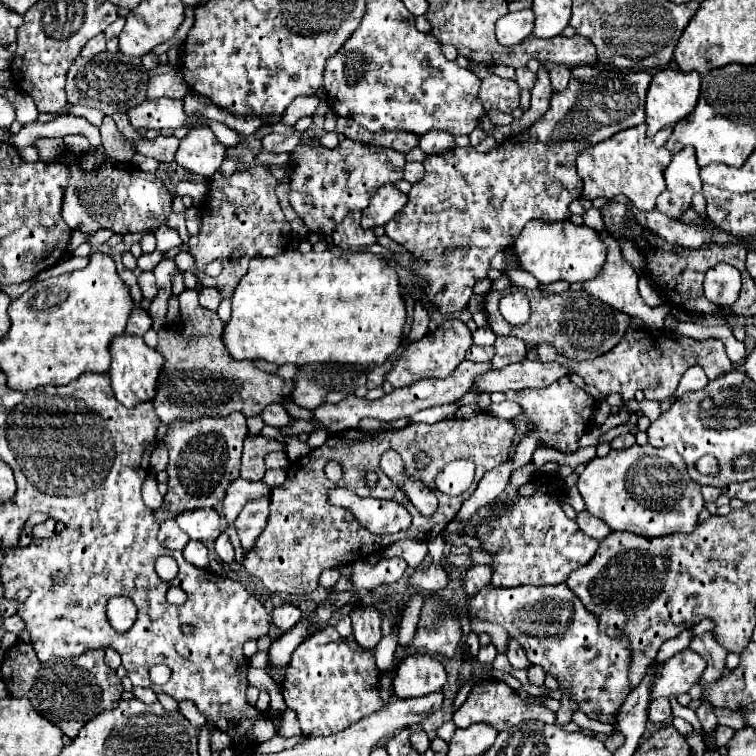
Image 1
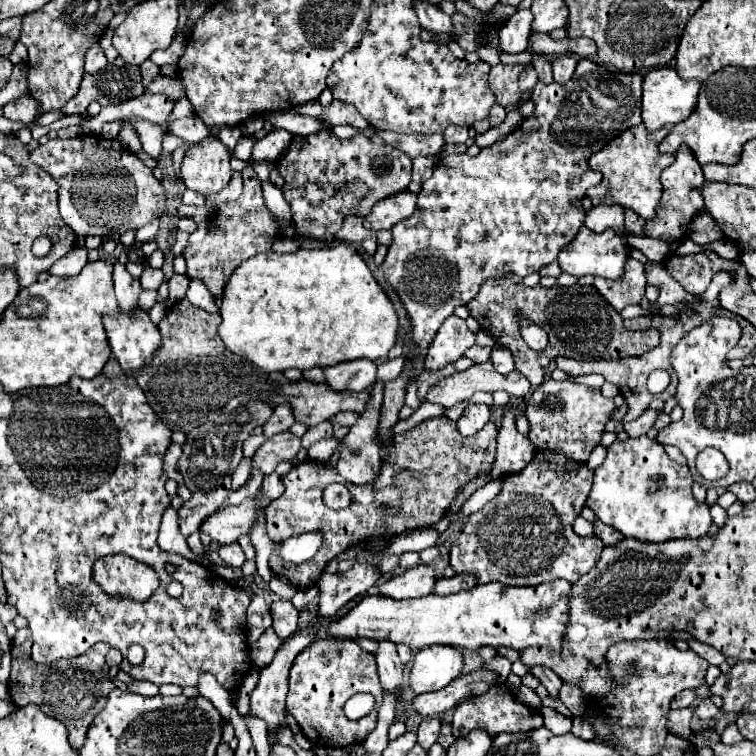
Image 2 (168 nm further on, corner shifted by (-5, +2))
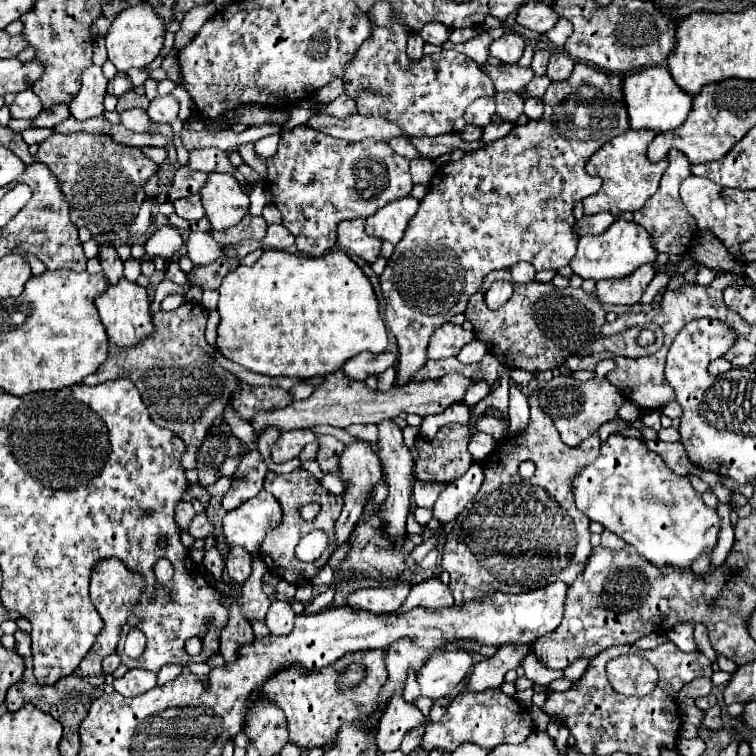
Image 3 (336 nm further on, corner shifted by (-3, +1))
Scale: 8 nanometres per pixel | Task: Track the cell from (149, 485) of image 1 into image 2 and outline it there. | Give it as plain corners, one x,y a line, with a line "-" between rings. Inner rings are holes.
168,506
166,512
164,512
164,518
162,518
162,526
160,526
160,534
158,534
158,544
162,550
166,552
176,552
176,554
182,554
184,558
190,558
194,562
200,562
200,564
208,564
208,562
202,562
196,554
192,554
186,546
186,538
180,534
178,530
178,512

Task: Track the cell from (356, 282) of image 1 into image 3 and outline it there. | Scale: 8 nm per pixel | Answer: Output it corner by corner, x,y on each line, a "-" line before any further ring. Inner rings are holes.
270,249
264,251
252,267
232,269
218,291
218,351
226,359
254,373
308,379
340,371
342,365
360,351
384,353
388,347
388,333
384,321
380,319
372,283
344,251
332,251
322,257
306,257

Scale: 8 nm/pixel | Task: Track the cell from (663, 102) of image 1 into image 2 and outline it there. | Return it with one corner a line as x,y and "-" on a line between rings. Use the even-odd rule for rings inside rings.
658,68
650,70
644,76
644,96
642,96
642,122
650,132
660,130
662,126
674,126
686,120
696,106
700,82
698,80
682,80
674,68

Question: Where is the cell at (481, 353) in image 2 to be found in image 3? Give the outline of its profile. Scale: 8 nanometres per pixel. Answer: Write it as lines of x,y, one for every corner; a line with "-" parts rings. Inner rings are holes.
474,339
472,343
468,343
468,345
462,347
462,351
458,353
458,359
462,363
478,363
486,353
488,353
488,349
484,347
484,343
480,343
478,339

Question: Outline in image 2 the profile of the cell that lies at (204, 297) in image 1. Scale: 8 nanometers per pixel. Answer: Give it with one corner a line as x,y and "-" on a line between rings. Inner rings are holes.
190,280
190,288
188,288
186,298
188,298
194,306
198,306
198,308
202,308
202,310
218,312
216,302
214,302
214,296
210,296
210,292
206,290
206,286
202,286
198,280

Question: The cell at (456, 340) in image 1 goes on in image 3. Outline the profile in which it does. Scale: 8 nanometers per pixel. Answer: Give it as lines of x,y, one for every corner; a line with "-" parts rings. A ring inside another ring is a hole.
444,323
432,333
430,345
428,345
428,357
430,359
444,359
444,357
456,357
460,349
474,339
472,331
462,329
460,325

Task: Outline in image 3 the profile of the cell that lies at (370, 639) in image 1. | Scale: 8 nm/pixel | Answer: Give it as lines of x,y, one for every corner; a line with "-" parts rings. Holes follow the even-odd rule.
396,695
388,707
382,713
382,719
378,723
378,733
376,733
376,743
380,753
396,751
402,743
402,737
406,731
424,725
428,719
422,715
420,709
408,705
400,695

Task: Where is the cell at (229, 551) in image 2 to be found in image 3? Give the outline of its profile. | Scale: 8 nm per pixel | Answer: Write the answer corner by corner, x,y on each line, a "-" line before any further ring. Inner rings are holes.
232,547
226,557
226,573
236,585
244,585
252,573
252,555
242,547

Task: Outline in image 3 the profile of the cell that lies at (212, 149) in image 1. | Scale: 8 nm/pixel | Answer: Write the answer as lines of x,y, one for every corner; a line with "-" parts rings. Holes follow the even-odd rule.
210,173
210,179
202,187
200,195
212,231
222,231
240,223
250,207
248,195
228,173

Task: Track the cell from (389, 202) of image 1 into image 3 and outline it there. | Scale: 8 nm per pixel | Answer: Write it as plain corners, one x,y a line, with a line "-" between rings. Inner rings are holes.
412,195
396,203
388,203
388,207
382,207
380,211
376,211
376,215
366,219
366,233
370,237
378,237
382,241
398,245
408,227
408,221
416,215
416,211
418,201

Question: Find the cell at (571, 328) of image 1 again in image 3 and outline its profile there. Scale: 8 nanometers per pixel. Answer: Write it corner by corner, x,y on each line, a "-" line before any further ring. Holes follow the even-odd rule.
492,271
484,279
480,291
470,297
464,315
474,325
476,339
480,339
488,347
488,353
492,353
508,369
524,369
530,373
538,373
546,369
556,369
570,355
594,355
600,351
612,351
624,357
644,357
656,353
662,347
662,329
654,323
650,325
650,329
656,331
656,343
648,347
640,347
636,343
636,337
642,331
640,327
630,327
624,333
602,339
600,327
606,321
606,313
600,307
598,297
594,293
584,293
582,289
574,287
556,289
552,283
538,281
514,283
514,295
498,311
490,311
484,303
484,293
496,279
512,281
510,271

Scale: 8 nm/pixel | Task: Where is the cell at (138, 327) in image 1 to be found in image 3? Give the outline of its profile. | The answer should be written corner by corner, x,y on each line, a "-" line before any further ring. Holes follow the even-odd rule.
102,243
100,245
100,263
102,263
102,271
108,279
110,285
116,285
120,277
124,277
124,267
122,267
122,261
116,253
116,247
112,243

